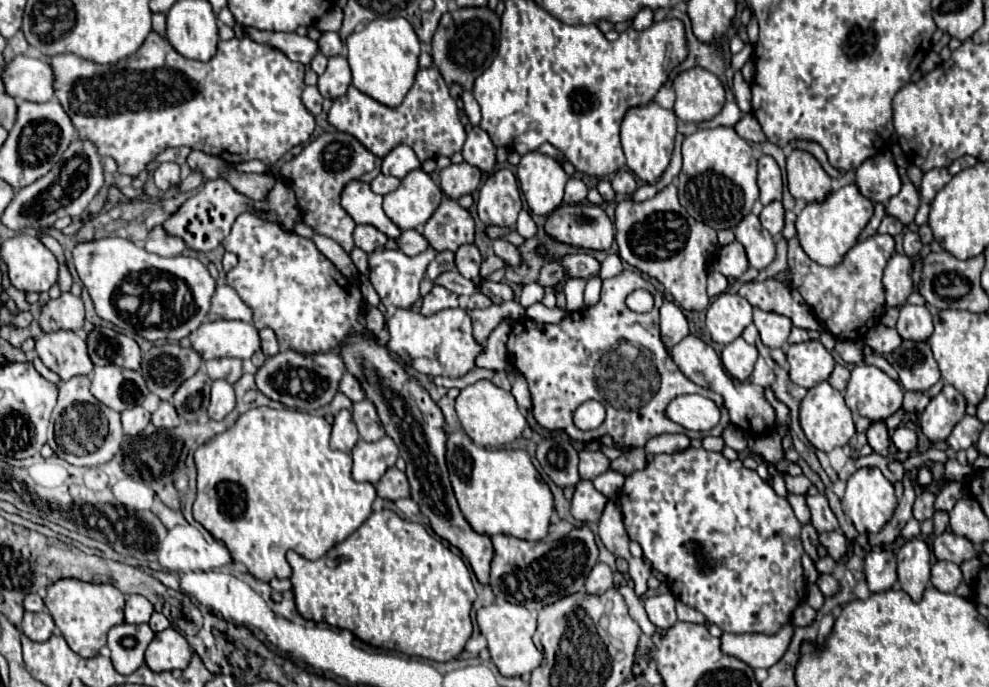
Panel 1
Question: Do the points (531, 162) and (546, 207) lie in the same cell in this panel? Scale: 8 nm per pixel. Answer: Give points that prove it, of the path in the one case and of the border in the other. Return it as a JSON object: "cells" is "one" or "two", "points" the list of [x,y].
{"cells":"one","points":[[541,205]]}

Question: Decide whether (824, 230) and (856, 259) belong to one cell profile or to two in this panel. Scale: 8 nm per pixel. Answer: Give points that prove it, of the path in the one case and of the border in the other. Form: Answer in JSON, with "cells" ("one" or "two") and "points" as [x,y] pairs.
{"cells":"two","points":[[796,237],[801,248],[811,260],[821,264],[821,266],[828,267],[842,264],[849,250],[859,240]]}

